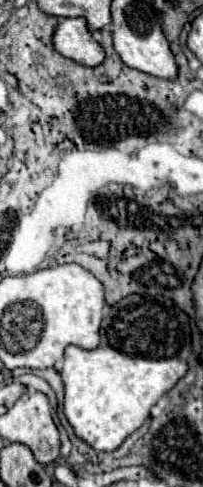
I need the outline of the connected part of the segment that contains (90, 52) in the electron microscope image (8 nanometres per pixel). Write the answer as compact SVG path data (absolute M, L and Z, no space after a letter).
M85 18L61 20L53 36L53 46L57 52L83 66L99 66L105 60L105 50L93 40Z

